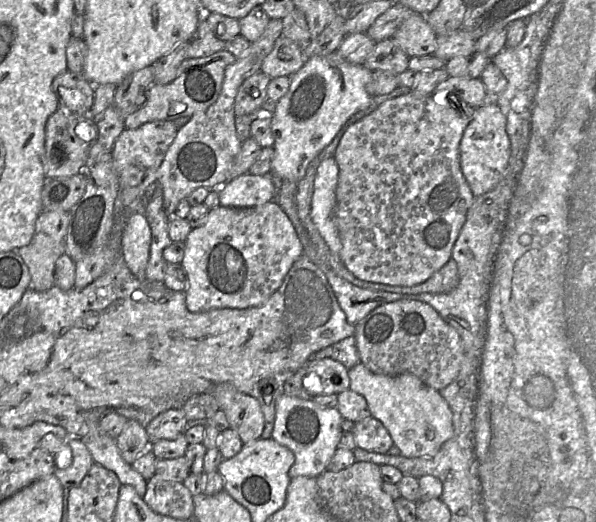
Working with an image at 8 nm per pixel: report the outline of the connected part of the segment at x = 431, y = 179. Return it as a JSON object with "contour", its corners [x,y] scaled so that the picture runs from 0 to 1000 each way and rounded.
{"contour":[[[681,180],[646,193],[621,218],[581,247],[559,299],[569,322],[559,420],[574,467],[569,492],[597,533],[648,546],[695,548],[720,534],[757,496],[760,471],[782,423],[784,406],[795,387],[794,368],[773,326],[770,282],[797,211],[780,195],[775,195],[772,203],[760,203],[757,195],[752,203],[742,203],[730,195],[723,182]]]}

